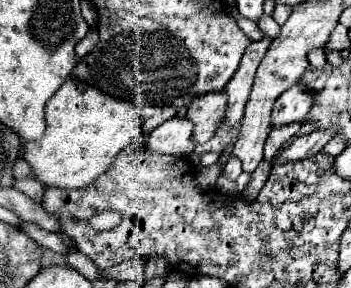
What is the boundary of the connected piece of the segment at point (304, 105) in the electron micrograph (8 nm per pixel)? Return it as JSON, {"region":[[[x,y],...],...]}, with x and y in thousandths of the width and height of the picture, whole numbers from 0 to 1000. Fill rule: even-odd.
{"region":[[[846,288],[823,316],[812,316],[778,365],[778,392],[772,392],[778,441],[818,434],[818,427],[846,420],[863,399],[875,399],[892,365],[892,323],[897,323],[892,302],[858,295],[858,288]]]}

